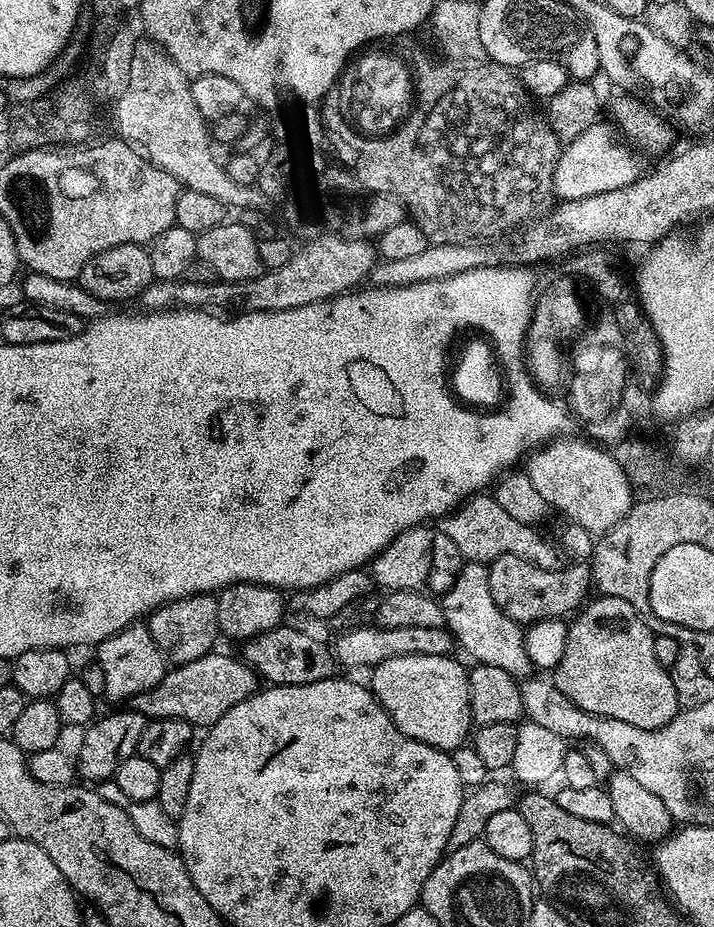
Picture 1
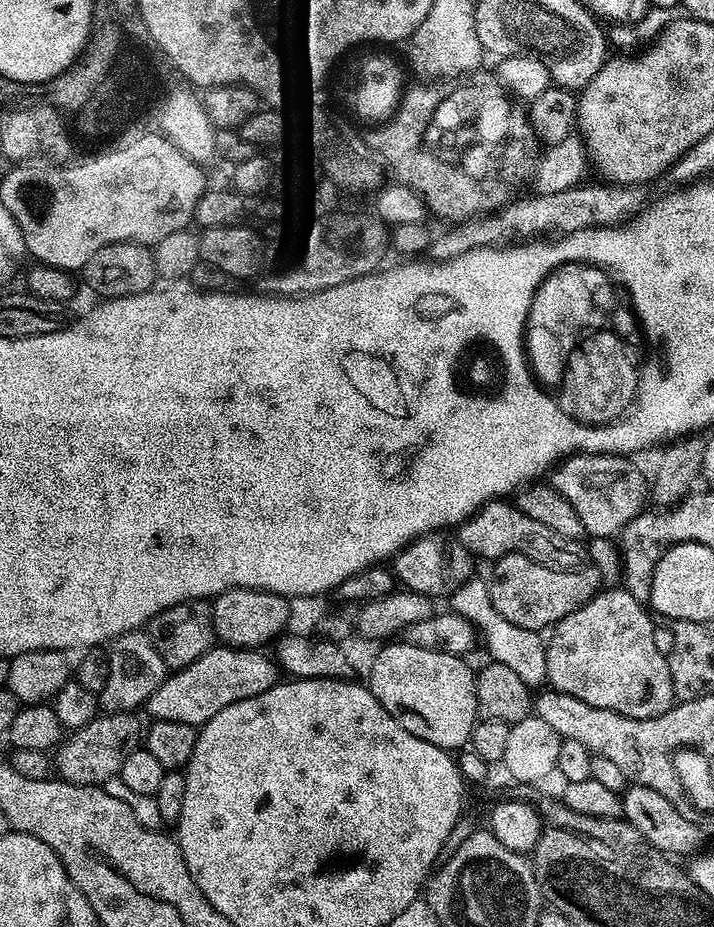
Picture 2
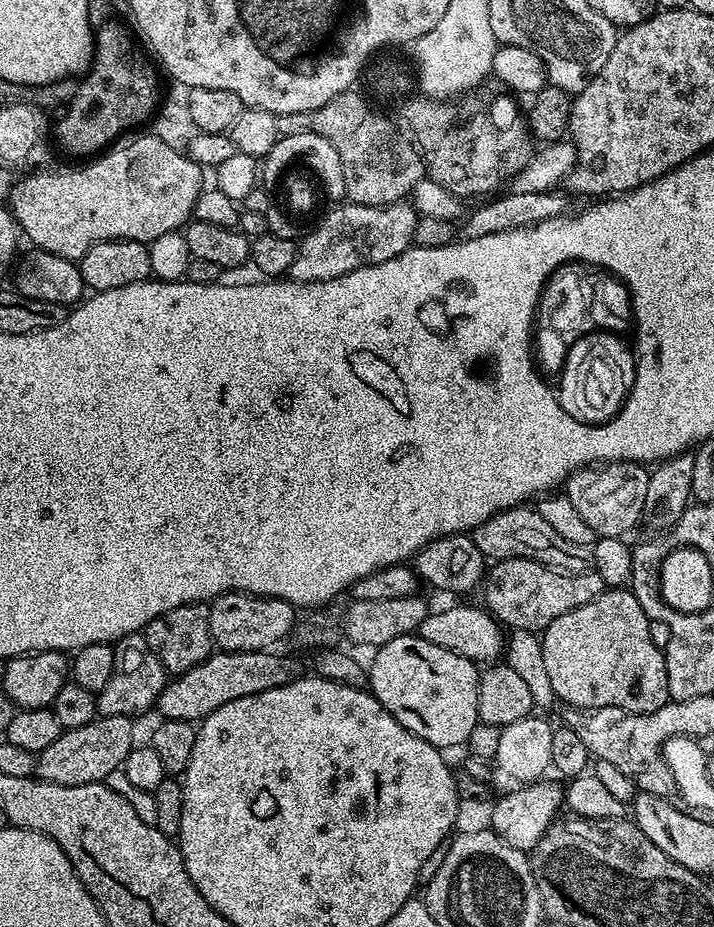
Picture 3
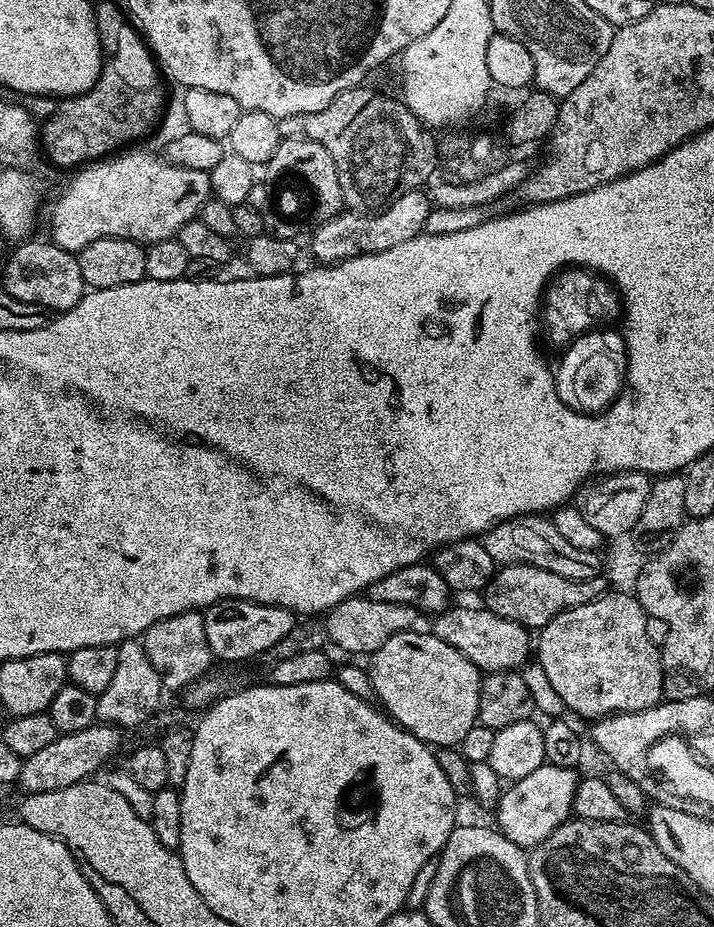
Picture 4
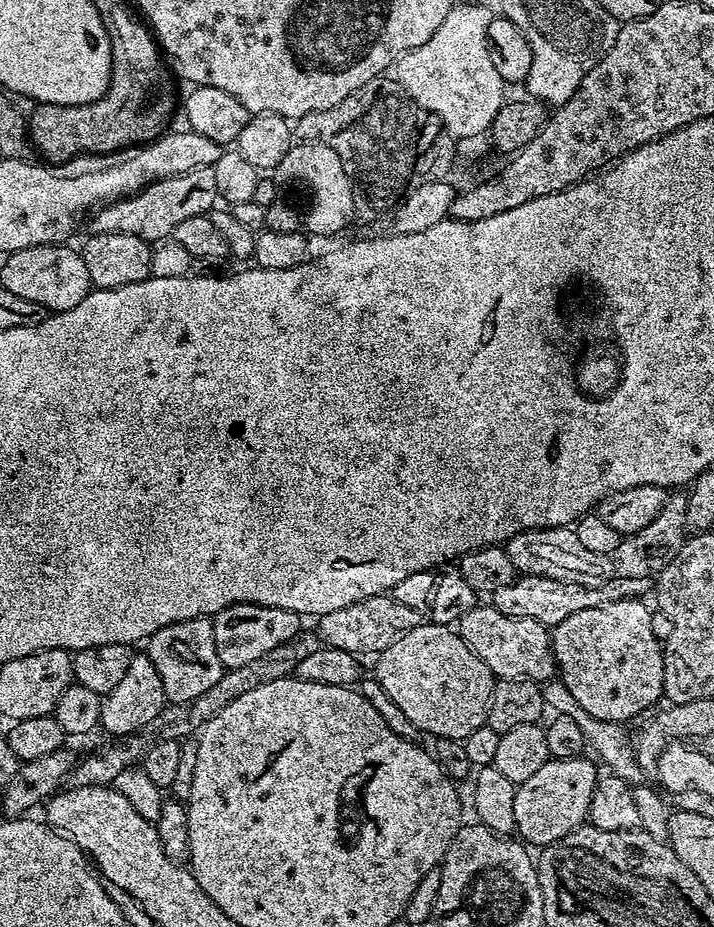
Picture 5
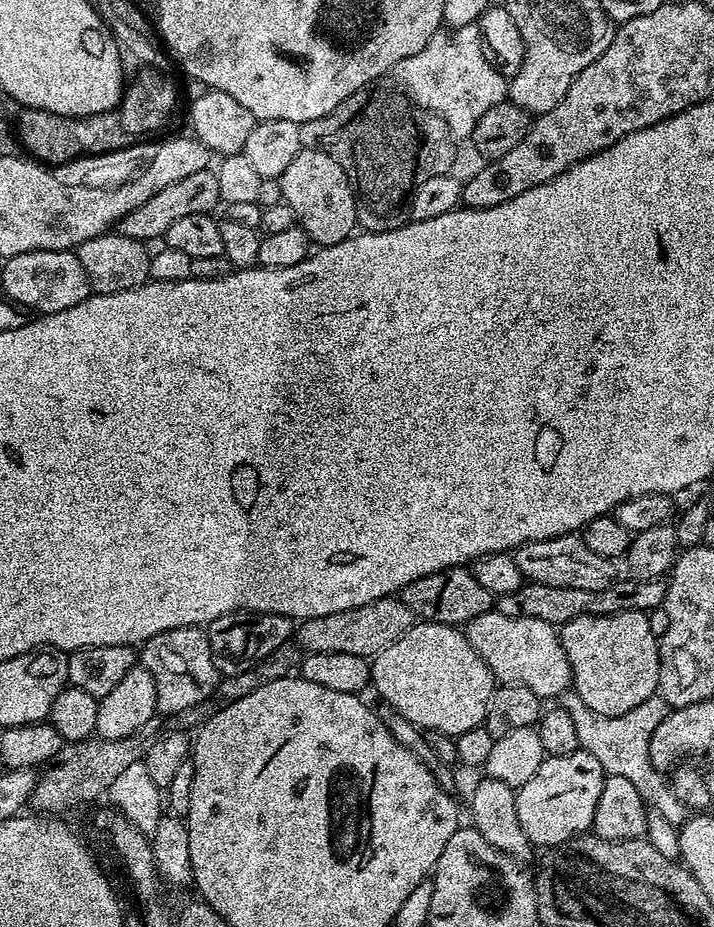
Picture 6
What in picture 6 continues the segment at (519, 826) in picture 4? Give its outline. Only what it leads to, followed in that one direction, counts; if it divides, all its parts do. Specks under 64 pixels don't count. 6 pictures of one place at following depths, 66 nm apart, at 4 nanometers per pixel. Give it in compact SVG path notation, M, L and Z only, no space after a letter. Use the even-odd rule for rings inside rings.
M577 750L561 756L545 755L542 766L534 770L534 778L516 789L518 823L530 843L539 847L541 844L541 849L547 850L585 835L594 822L605 775L602 762L589 752Z

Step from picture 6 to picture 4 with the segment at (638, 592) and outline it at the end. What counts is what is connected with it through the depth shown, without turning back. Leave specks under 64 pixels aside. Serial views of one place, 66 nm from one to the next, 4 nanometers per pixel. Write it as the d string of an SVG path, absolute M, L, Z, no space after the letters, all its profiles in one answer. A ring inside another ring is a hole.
M506 564L492 577L492 581L482 589L483 607L510 622L518 622L529 630L539 630L548 625L558 614L574 606L582 606L609 591L610 585L603 575L593 580L571 580L562 574L550 574L529 564Z

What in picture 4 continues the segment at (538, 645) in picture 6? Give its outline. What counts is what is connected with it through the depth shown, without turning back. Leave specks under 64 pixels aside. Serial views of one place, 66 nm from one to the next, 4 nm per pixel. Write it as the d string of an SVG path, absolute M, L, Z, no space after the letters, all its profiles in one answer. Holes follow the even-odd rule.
M452 606L439 613L433 620L436 621L430 625L432 635L454 646L454 650L463 654L473 666L480 669L481 673L523 669L533 655L534 640L529 629L522 627L518 622L510 622L483 606L477 608Z

